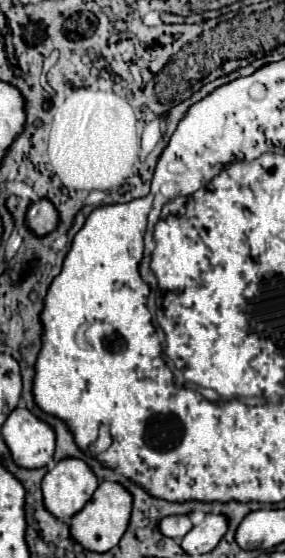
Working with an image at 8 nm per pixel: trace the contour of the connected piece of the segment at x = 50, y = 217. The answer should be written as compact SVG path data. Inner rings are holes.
M41 200L41 202L33 202L29 206L29 228L37 234L37 236L43 236L51 230L57 228L57 222L59 222L59 214L57 210L53 208L53 204L49 200Z

